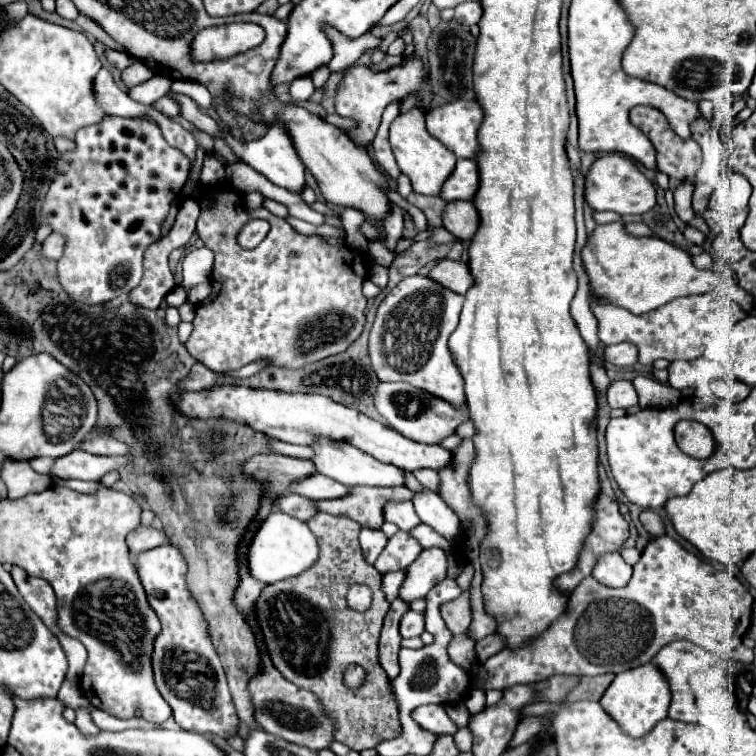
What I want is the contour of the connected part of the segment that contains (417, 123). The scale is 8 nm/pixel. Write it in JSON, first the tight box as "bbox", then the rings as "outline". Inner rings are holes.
{"bbox":[389,107,457,195],"outline":[[[413,107],[411,111],[395,117],[395,121],[391,123],[391,129],[389,129],[389,143],[391,143],[393,155],[397,159],[401,173],[411,179],[415,193],[437,195],[441,191],[441,185],[447,179],[447,175],[451,175],[451,171],[455,169],[457,157],[449,149],[445,149],[443,143],[439,143],[437,139],[433,139],[427,133],[425,111],[421,107]]]}

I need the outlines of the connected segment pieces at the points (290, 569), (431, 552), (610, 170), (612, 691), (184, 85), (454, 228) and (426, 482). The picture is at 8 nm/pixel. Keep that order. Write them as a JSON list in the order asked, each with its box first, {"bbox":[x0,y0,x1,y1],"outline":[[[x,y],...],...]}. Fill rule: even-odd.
[{"bbox":[247,511,319,583],"outline":[[[271,511],[247,545],[247,567],[253,579],[261,583],[275,583],[287,577],[295,577],[309,569],[317,559],[319,547],[315,535],[309,531],[305,521],[289,517],[281,511]]]},{"bbox":[399,549,447,603],"outline":[[[423,549],[417,561],[413,561],[405,571],[399,599],[405,603],[423,599],[443,577],[447,577],[447,565],[447,553],[443,549]]]},{"bbox":[585,153,655,215],"outline":[[[607,153],[597,157],[585,177],[585,201],[595,211],[615,211],[619,215],[639,215],[655,205],[655,189],[651,181],[633,165],[627,155]]]},{"bbox":[599,663,671,737],"outline":[[[651,663],[615,675],[613,683],[607,687],[603,697],[599,699],[599,703],[607,711],[607,715],[611,715],[611,719],[615,719],[615,723],[619,723],[623,733],[627,733],[631,737],[647,735],[651,731],[651,727],[655,727],[655,723],[665,719],[669,701],[671,701],[671,691],[667,687],[667,681],[661,675],[661,671],[657,667],[653,667]]]},{"bbox":[171,79,211,109],"outline":[[[177,79],[177,81],[173,81],[171,91],[183,93],[183,95],[191,97],[201,109],[211,109],[211,93],[209,93],[207,87],[203,87],[201,83],[187,81],[187,79]]]},{"bbox":[443,201,479,241],"outline":[[[449,201],[443,209],[443,227],[461,241],[469,241],[479,225],[477,209],[471,201]]]},{"bbox":[413,469,439,491],"outline":[[[419,469],[419,471],[413,471],[415,479],[423,485],[423,487],[429,487],[433,491],[437,491],[437,485],[439,485],[439,475],[437,471],[431,471],[431,469]]]}]

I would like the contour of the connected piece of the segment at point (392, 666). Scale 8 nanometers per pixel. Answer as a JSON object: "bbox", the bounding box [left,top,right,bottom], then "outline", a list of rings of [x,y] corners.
{"bbox":[379,599,409,679],"outline":[[[395,599],[383,621],[381,639],[379,639],[379,663],[389,679],[393,679],[399,673],[399,663],[397,663],[397,653],[399,653],[399,643],[401,643],[399,619],[407,609],[409,605],[401,605],[401,601]]]}

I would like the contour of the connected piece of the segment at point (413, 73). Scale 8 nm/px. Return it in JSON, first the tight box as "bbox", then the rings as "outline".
{"bbox":[335,57,431,145],"outline":[[[407,57],[399,67],[393,67],[389,71],[381,71],[381,73],[373,73],[369,67],[355,65],[345,73],[345,79],[339,85],[339,93],[337,93],[337,99],[335,99],[335,109],[341,117],[351,117],[359,123],[359,127],[355,131],[349,131],[349,135],[359,145],[369,145],[373,141],[375,133],[377,133],[379,123],[381,123],[383,109],[391,101],[401,101],[409,93],[419,93],[419,105],[421,107],[425,107],[431,99],[431,91],[429,91],[429,83],[425,79],[425,73],[423,73],[421,59]]]}

